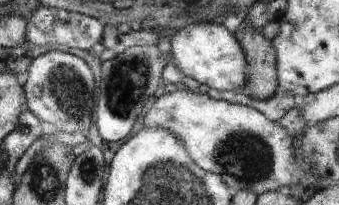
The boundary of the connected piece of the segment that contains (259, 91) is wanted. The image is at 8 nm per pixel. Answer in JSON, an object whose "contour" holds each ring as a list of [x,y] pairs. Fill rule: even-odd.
{"contour":[[[249,23],[239,25],[234,34],[235,38],[241,42],[250,64],[246,94],[263,100],[273,96],[278,89],[278,78],[276,52],[272,42],[261,33],[261,29]]]}

